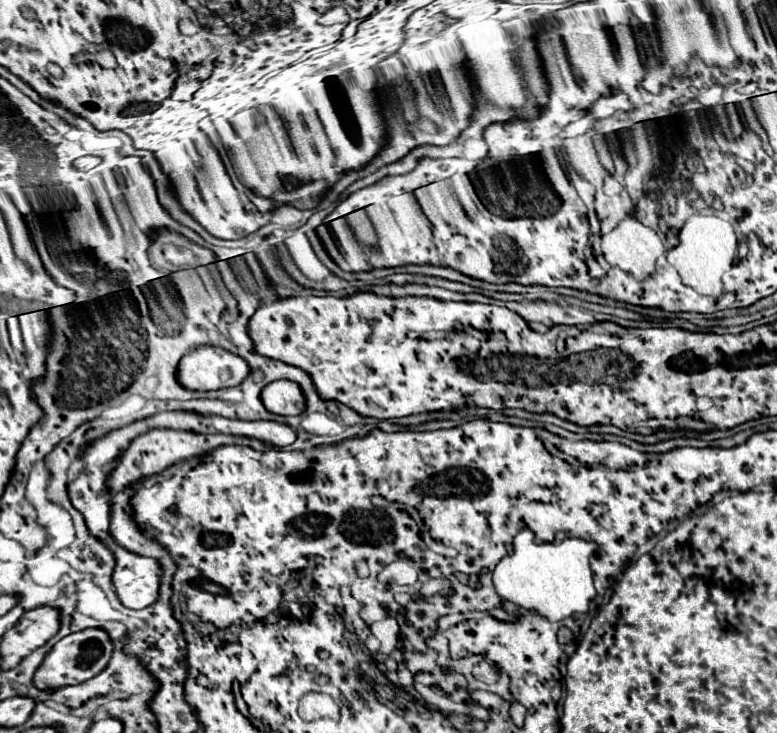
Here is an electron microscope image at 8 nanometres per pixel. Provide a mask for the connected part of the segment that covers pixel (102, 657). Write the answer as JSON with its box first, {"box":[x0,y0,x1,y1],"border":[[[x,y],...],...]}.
{"box":[33,628,113,690],"border":[[[85,628],[85,630],[73,632],[65,638],[61,638],[51,648],[51,652],[45,656],[45,662],[41,664],[41,670],[37,670],[33,682],[35,682],[35,686],[39,686],[43,690],[43,688],[57,688],[57,686],[67,686],[67,684],[77,684],[77,682],[89,680],[107,666],[111,652],[113,652],[113,642],[103,628]]]}

